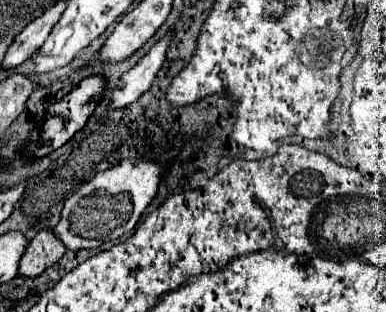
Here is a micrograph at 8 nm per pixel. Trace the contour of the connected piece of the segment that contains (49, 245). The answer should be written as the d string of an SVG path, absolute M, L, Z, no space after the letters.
M42 229L34 235L20 261L20 275L36 277L44 269L52 267L64 253L66 245L58 239L58 235L52 229Z

